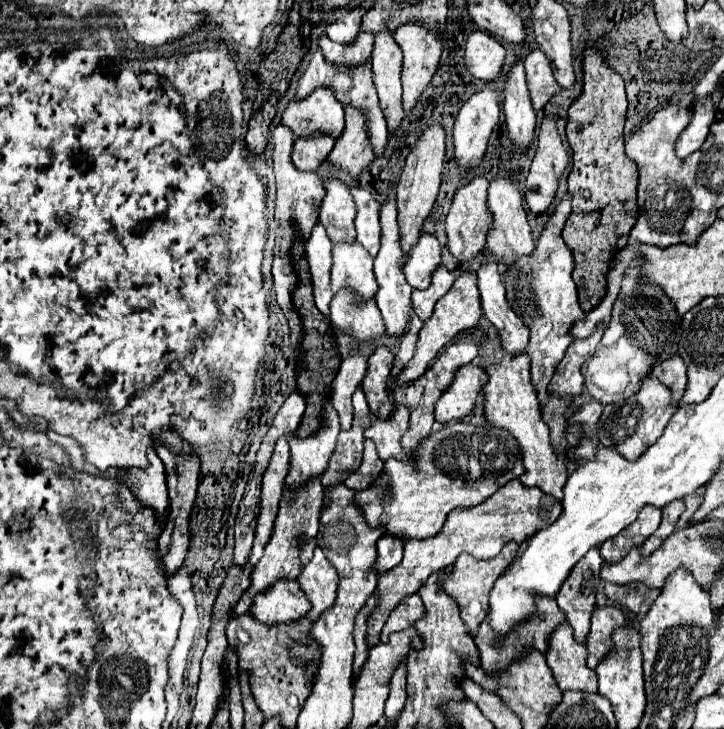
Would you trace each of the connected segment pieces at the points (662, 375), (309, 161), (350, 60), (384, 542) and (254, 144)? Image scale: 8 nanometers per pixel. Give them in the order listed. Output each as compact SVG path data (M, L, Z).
M673 356L665 362L657 362L653 364L651 372L663 382L667 384L671 390L673 390L673 400L679 402L683 392L685 392L685 384L687 384L687 368L685 368L685 362L681 360L681 356Z
M321 132L321 134L315 134L315 136L307 136L307 138L297 138L295 140L295 146L293 146L293 164L299 168L299 170L309 170L313 172L327 156L329 152L333 150L333 136Z
M359 32L357 40L353 44L337 44L329 40L325 34L319 38L319 46L325 54L325 58L333 64L343 64L343 66L357 66L365 62L371 52L373 52L373 34L371 32Z
M383 536L377 542L377 560L375 560L377 574L383 574L395 568L401 562L401 558L403 558L403 540Z
M271 94L267 98L267 102L261 106L259 112L255 112L249 120L249 128L247 128L247 148L255 154L261 154L265 150L267 144L267 136L269 136L269 124L275 116L275 106L277 106L277 96Z

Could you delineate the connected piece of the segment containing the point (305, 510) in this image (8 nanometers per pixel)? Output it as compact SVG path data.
M313 476L313 480L305 486L301 486L301 488L285 488L283 490L283 498L281 498L281 506L279 506L279 514L277 514L277 520L275 520L273 534L271 534L271 538L265 546L263 558L257 562L257 566L251 574L251 586L247 588L247 592L241 596L241 600L233 608L235 614L249 612L253 596L263 592L265 588L269 588L275 580L297 578L301 574L301 558L299 558L301 548L303 548L303 544L313 540L319 532L321 502L323 502L323 486L321 486L319 476Z

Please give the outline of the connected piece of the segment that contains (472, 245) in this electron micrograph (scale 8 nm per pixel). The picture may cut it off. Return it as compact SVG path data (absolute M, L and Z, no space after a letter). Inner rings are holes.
M475 176L467 184L463 184L453 196L453 204L449 208L445 228L447 228L447 238L449 238L449 250L459 262L467 262L475 258L485 248L485 236L489 230L487 188L489 188L489 180L483 176Z

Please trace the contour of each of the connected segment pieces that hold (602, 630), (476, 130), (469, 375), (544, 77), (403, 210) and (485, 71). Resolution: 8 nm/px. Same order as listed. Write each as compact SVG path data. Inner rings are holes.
M597 606L591 616L591 632L587 636L587 666L595 668L609 652L611 632L625 624L625 616L617 606Z
M483 88L481 92L473 94L459 110L455 128L453 128L453 144L455 144L455 158L463 172L467 168L479 166L479 162L485 154L485 148L487 148L487 138L499 122L499 114L501 114L501 94L497 88Z
M465 364L457 370L451 386L441 394L435 404L435 420L445 424L449 420L459 420L467 416L481 392L481 386L487 382L487 374L481 366Z
M539 48L525 58L525 70L527 70L527 84L529 84L533 108L541 110L553 94L561 92L561 86L557 86L549 58Z
M431 124L429 128L425 128L423 134L419 134L417 144L411 148L403 174L401 174L401 180L399 180L399 186L397 186L399 232L401 232L401 248L405 254L419 240L421 226L433 208L433 202L437 198L439 184L441 184L443 160L445 160L445 128L441 124Z
M473 32L467 36L465 66L479 80L495 80L505 60L505 48L485 32Z

